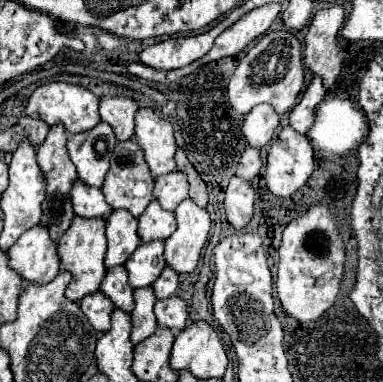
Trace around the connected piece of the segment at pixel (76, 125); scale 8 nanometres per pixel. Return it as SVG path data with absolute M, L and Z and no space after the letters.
M54 81L54 83L46 83L40 85L28 99L26 105L26 115L32 119L42 119L46 125L58 125L62 123L64 129L70 135L82 133L92 129L94 125L100 123L100 115L98 115L98 97L94 93L90 93L84 87L78 85L70 85L70 83L62 83L62 81Z

